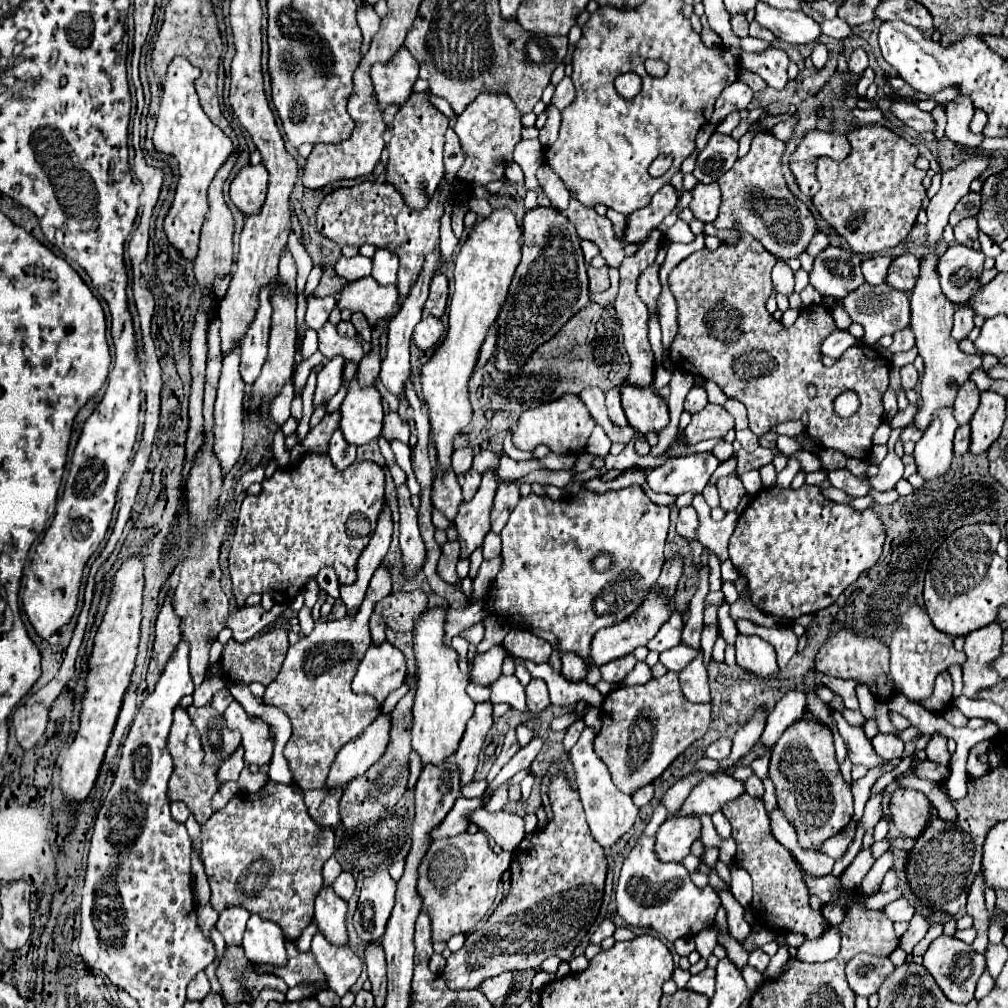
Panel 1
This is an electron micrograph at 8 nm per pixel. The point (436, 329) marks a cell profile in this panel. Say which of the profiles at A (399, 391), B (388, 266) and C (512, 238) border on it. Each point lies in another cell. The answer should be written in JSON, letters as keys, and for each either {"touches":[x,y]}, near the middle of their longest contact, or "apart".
{"A":{"touches":[413,329]},"B":"apart","C":{"touches":[440,339]}}

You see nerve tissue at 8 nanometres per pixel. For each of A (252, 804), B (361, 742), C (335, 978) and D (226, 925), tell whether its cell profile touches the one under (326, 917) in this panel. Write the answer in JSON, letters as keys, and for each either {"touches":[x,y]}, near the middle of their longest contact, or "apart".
{"A":{"touches":[314,903]},"B":"apart","C":{"touches":[328,939]},"D":"apart"}

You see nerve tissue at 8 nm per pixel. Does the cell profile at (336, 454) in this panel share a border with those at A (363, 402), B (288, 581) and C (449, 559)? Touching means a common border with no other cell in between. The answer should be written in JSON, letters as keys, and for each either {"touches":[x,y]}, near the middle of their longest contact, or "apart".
{"A":{"touches":[346,439]},"B":{"touches":[335,466]},"C":"apart"}

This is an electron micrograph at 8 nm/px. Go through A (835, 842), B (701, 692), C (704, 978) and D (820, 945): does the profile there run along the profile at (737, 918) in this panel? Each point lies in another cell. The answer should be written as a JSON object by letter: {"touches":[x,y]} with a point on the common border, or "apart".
{"A":"apart","B":"apart","C":"apart","D":"apart"}

